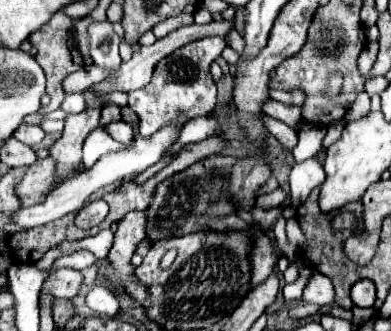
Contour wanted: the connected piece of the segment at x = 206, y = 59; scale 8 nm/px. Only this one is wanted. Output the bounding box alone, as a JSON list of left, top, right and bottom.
[129,36,227,138]

